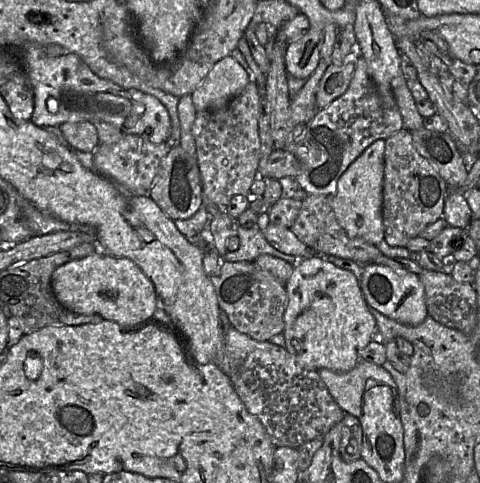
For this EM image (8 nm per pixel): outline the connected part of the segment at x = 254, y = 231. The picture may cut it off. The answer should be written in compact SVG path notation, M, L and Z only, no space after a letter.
M237 223L235 230L237 231L237 234L233 236L239 238L240 245L237 250L226 252L222 257L225 262L253 262L262 254L269 254L283 259L289 262L293 267L297 266L302 260L302 258L298 256L282 253L272 247L258 227L245 229Z

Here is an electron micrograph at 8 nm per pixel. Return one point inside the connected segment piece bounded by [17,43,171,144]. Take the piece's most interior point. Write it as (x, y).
(65, 89)

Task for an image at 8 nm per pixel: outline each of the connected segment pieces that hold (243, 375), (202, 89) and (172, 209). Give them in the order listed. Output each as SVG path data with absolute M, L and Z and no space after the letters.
M233 326L224 330L224 353L220 369L229 377L247 411L261 422L276 447L298 449L316 437L323 438L334 425L342 422L346 414L330 395L317 370L303 366L285 348L269 341L252 339Z
M232 56L219 60L192 92L197 112L224 109L250 82L250 75Z
M174 145L160 162L149 196L172 220L188 219L203 206L203 187L196 157Z

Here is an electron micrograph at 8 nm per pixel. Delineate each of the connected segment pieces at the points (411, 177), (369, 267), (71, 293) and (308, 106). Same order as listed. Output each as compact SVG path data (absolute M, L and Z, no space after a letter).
M403 128L385 139L384 181L382 217L385 231L384 241L392 247L406 247L408 241L419 235L428 225L443 218L445 197L449 186L432 167L429 161L421 156L413 146L411 131Z
M369 263L361 270L360 286L369 308L401 324L417 326L428 316L424 286L415 273Z
M100 251L59 266L51 276L51 288L60 305L83 315L100 315L126 328L153 318L157 295L153 282L131 260Z
M320 59L316 70L290 101L292 126L303 126L320 110L316 105L316 92L320 81L332 61Z

